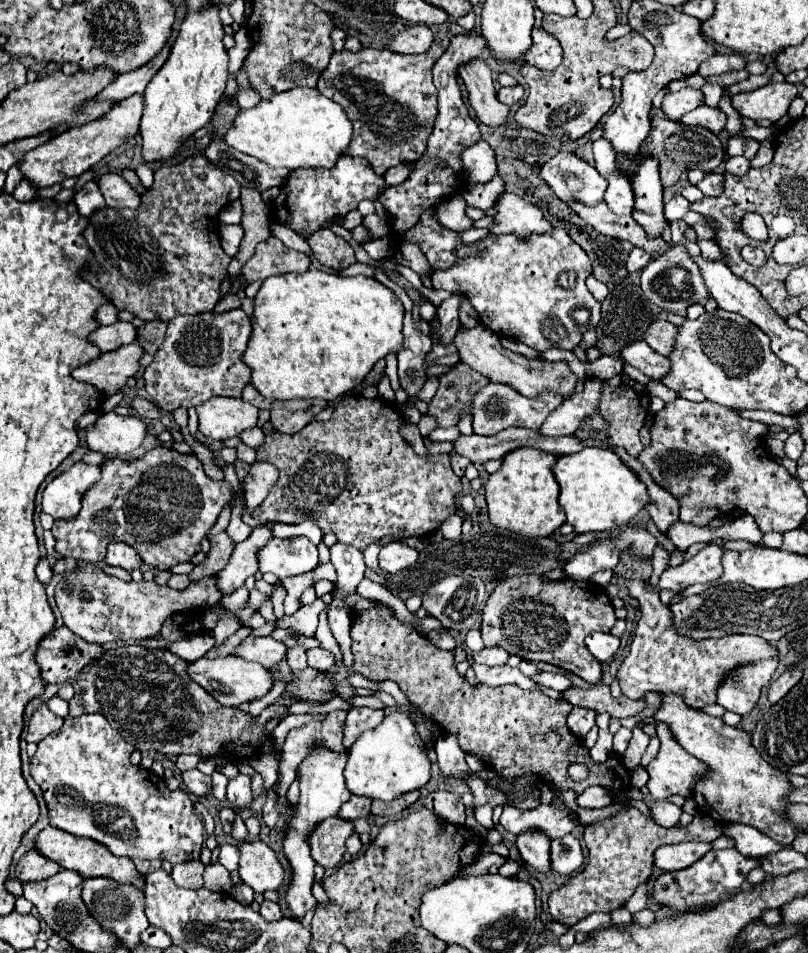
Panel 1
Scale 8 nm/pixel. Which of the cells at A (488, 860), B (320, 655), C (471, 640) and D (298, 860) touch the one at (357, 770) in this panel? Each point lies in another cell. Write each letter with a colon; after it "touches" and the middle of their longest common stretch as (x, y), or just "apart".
A: apart
B: apart
C: apart
D: touches (344, 775)

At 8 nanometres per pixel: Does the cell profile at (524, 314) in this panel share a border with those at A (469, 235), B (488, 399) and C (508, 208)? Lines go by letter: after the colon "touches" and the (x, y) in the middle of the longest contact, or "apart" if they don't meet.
A: touches (478, 240)
B: apart
C: touches (518, 236)

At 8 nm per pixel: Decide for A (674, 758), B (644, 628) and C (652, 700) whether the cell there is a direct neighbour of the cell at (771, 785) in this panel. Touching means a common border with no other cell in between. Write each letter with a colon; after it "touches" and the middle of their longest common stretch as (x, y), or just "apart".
A: touches (687, 752)
B: touches (682, 699)
C: touches (658, 708)

